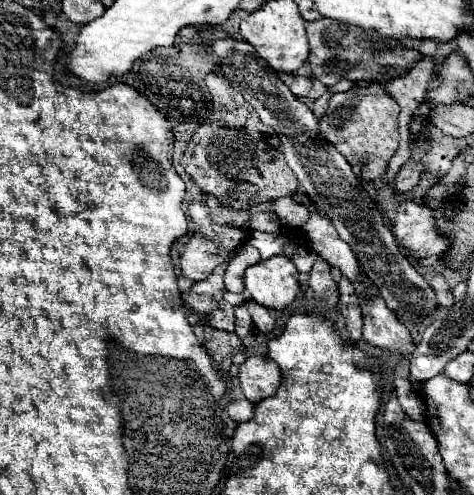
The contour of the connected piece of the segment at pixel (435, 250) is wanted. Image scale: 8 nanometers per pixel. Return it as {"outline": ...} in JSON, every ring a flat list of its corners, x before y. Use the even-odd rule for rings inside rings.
{"outline":[[418,201,400,203,392,233,402,245,402,251,410,257,442,257,448,247,448,241,440,237,434,225,430,209]]}

